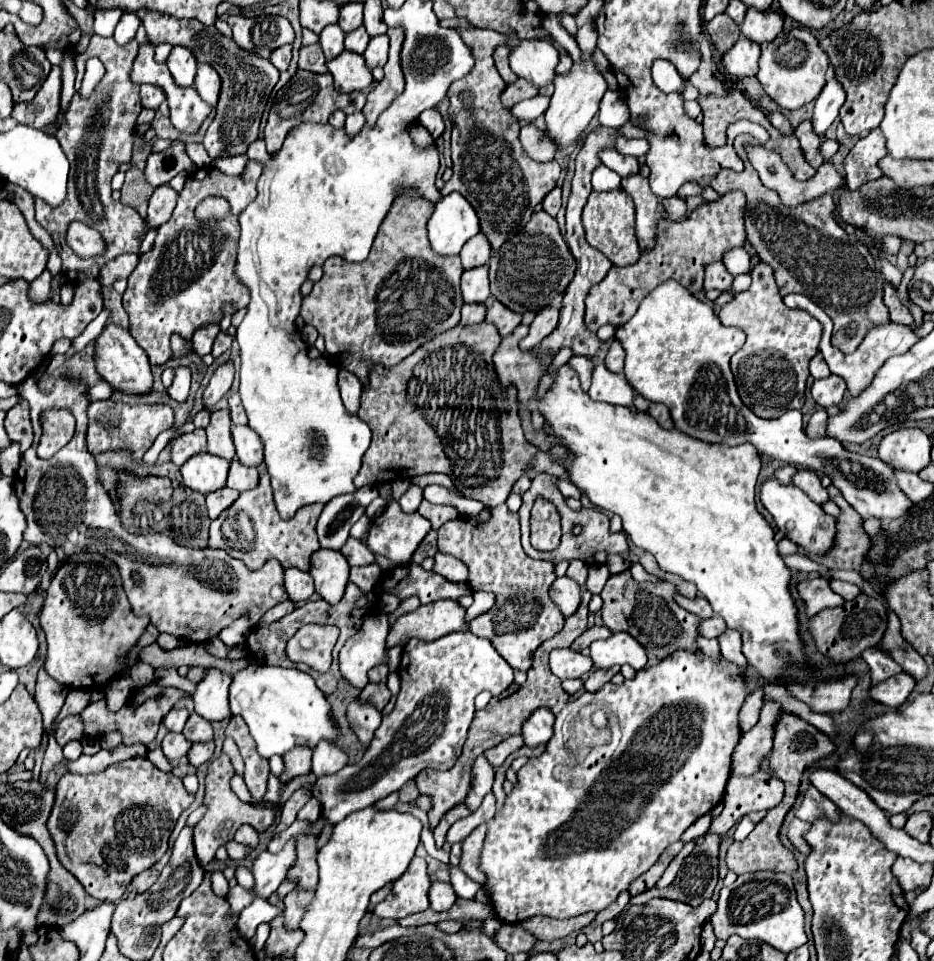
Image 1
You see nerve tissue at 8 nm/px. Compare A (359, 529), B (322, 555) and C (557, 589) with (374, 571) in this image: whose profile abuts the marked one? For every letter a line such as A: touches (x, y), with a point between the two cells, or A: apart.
A: apart
B: touches (348, 573)
C: apart

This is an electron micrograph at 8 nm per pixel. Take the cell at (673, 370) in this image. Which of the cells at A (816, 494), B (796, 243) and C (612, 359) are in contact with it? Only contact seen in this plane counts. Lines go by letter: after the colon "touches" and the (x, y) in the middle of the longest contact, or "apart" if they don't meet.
A: touches (810, 468)
B: apart
C: touches (623, 350)

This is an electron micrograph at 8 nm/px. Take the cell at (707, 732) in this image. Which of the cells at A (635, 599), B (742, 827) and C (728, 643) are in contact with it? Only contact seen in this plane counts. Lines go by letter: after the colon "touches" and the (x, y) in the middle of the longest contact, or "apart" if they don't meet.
A: touches (680, 648)
B: apart
C: touches (733, 664)

